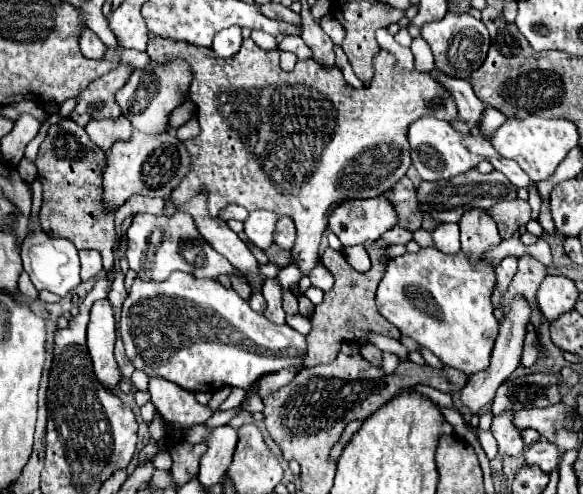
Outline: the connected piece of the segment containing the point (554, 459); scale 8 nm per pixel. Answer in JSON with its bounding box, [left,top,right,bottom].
[524,441,562,473]

